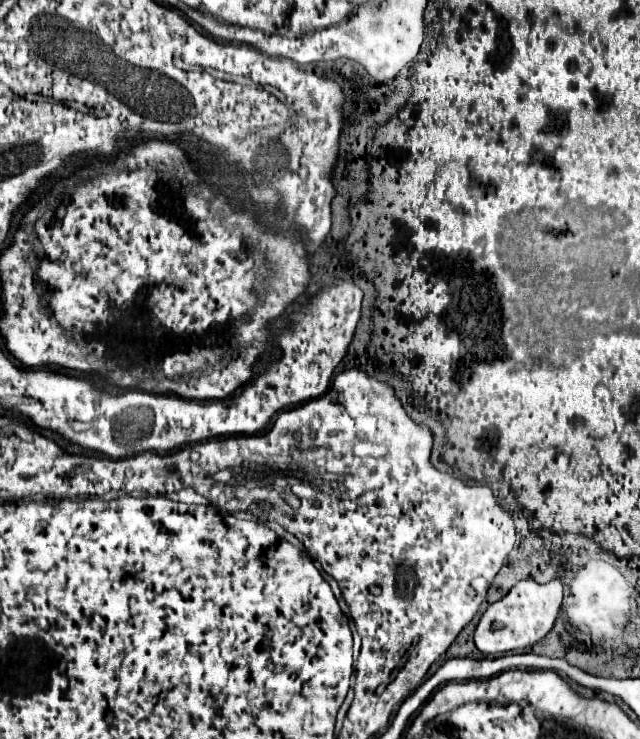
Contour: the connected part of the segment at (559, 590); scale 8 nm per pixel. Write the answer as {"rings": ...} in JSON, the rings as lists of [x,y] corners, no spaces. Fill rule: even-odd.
{"rings":[[[521,580],[511,588],[507,596],[491,604],[481,616],[475,628],[475,644],[483,654],[503,654],[513,650],[523,650],[537,644],[551,628],[557,618],[563,600],[563,584],[551,580],[547,584],[537,584],[533,580]]]}

